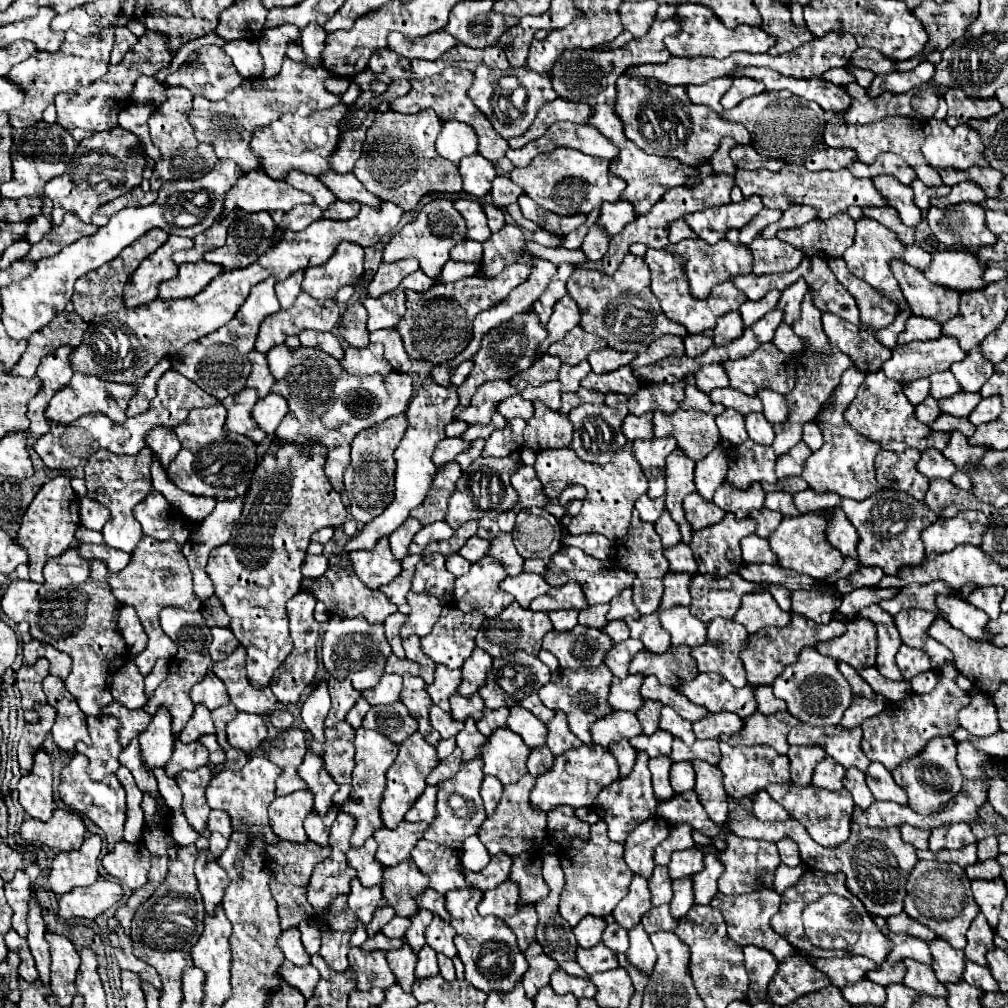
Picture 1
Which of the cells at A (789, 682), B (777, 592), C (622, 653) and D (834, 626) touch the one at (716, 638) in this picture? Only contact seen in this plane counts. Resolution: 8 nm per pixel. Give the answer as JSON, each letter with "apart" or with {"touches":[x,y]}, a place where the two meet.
{"A":"apart","B":"apart","C":"apart","D":{"touches":[743,661]}}

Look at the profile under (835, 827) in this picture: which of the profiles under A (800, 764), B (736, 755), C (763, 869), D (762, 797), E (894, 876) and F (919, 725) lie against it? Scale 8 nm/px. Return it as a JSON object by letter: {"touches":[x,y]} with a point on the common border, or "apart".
{"A":{"touches":[800,786]},"B":{"touches":[777,783]},"C":"apart","D":{"touches":[778,803]},"E":{"touches":[818,842]},"F":"apart"}

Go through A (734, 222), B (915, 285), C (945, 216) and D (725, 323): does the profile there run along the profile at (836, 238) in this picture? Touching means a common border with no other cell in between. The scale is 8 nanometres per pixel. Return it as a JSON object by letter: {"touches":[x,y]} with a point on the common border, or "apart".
{"A":"apart","B":"apart","C":"apart","D":"apart"}

